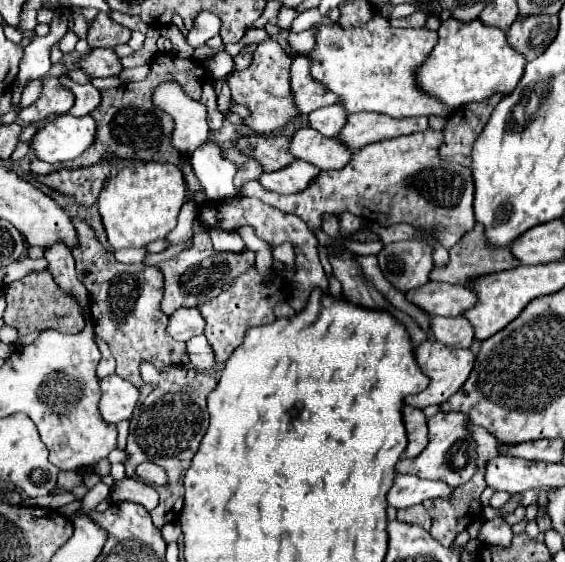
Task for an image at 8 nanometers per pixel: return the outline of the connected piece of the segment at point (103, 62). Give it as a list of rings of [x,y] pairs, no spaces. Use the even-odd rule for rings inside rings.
[[[93,49],[89,57],[79,61],[79,67],[91,77],[117,77],[123,69],[115,49]]]

